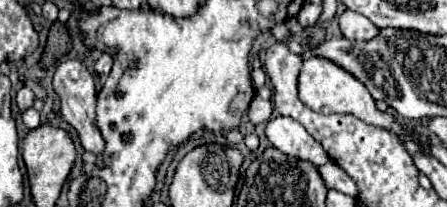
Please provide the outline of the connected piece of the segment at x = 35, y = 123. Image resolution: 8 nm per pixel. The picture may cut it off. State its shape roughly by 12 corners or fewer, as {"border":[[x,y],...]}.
{"border":[[34,107],[22,113],[22,121],[30,131],[40,127],[40,115]]}

